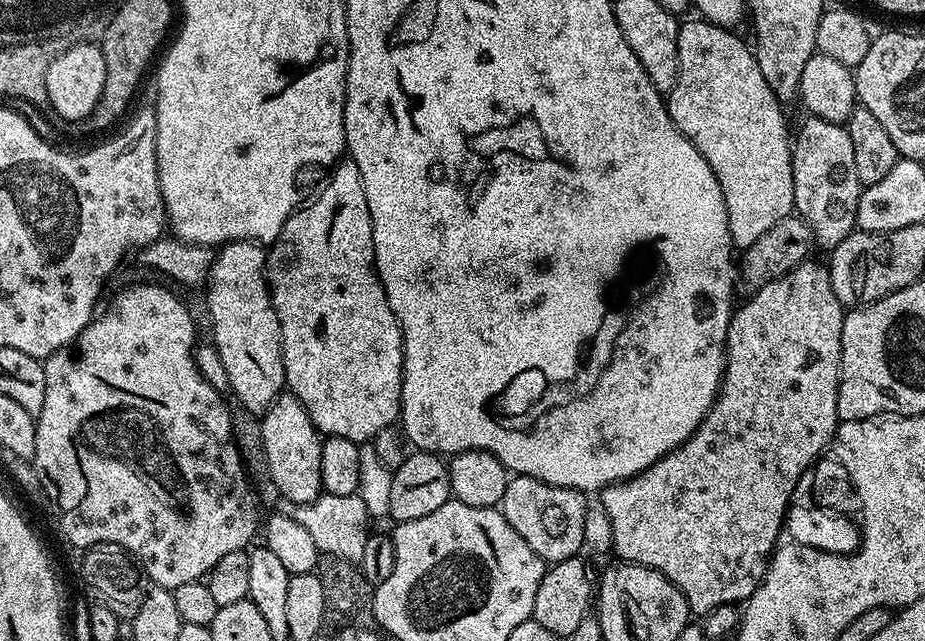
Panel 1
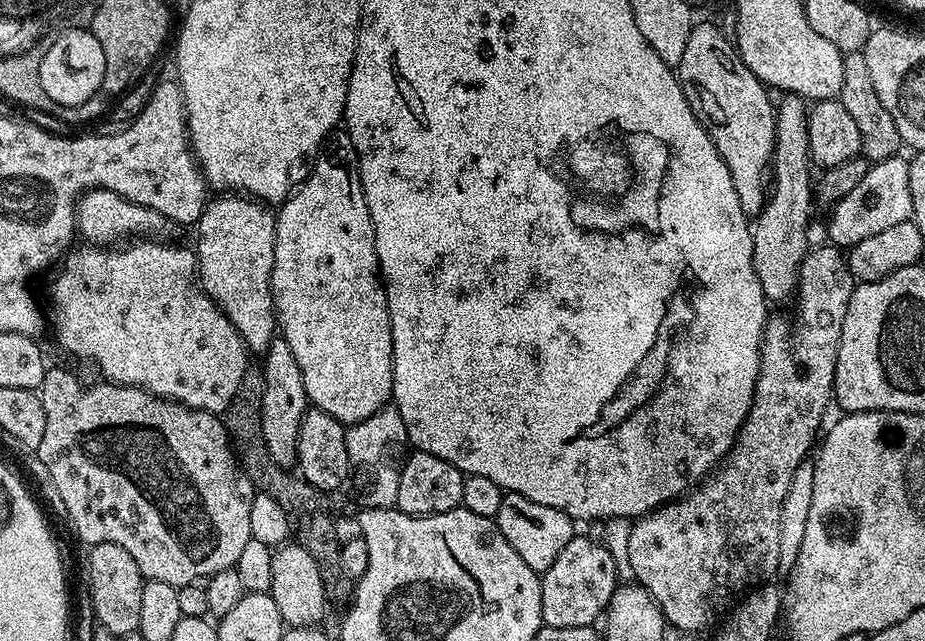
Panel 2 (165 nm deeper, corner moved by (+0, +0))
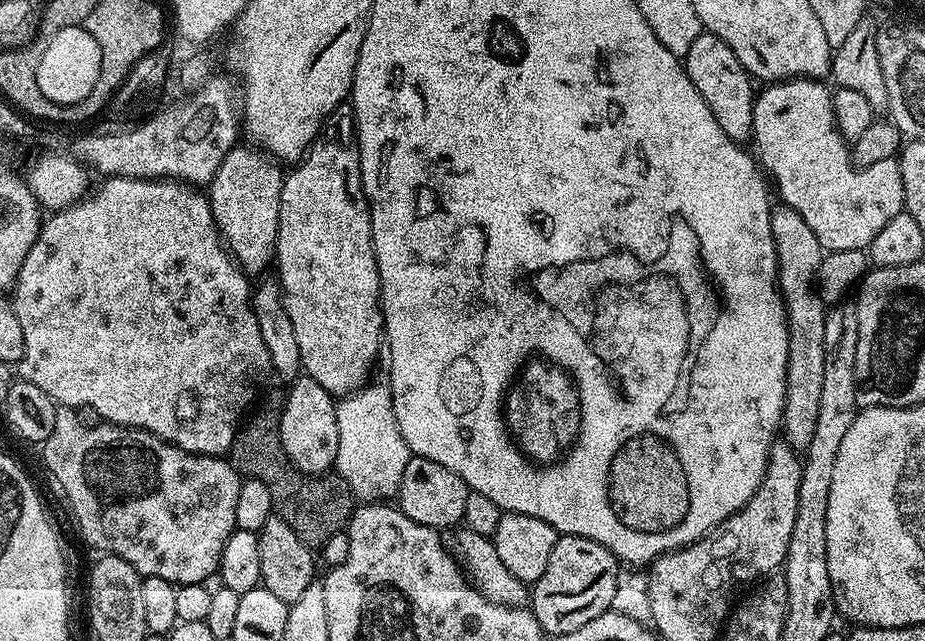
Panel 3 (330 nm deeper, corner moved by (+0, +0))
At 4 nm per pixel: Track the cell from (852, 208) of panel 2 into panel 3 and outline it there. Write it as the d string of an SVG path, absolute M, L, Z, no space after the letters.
M801 78L791 82L772 82L765 88L768 89L761 96L759 93L755 97L752 134L759 163L767 171L768 168L772 171L776 188L784 199L781 201L802 214L806 226L814 230L818 242L828 252L867 249L868 244L874 242L874 237L881 232L882 226L886 226L886 222L890 222L890 218L899 212L905 211L899 163L895 159L879 160L865 168L852 163L849 141L836 128L833 89L827 88L824 82Z

